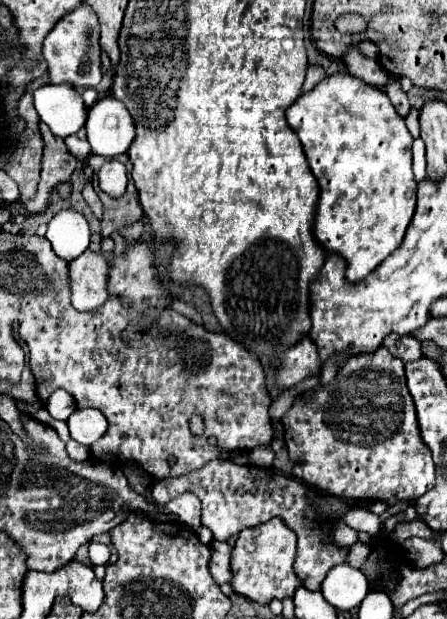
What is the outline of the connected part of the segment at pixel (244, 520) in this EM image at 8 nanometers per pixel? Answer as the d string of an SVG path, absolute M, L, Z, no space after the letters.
M214 459L190 475L178 479L158 481L152 489L152 497L158 505L170 503L170 499L182 493L194 493L202 499L202 525L214 533L214 539L226 541L230 535L240 533L246 527L254 527L272 517L282 517L284 523L298 533L298 555L296 555L296 575L304 581L304 587L310 591L320 589L326 573L344 563L344 549L334 545L330 539L332 519L320 517L306 499L310 487L304 481L296 481L286 475L270 475L264 469L242 467L228 459Z

